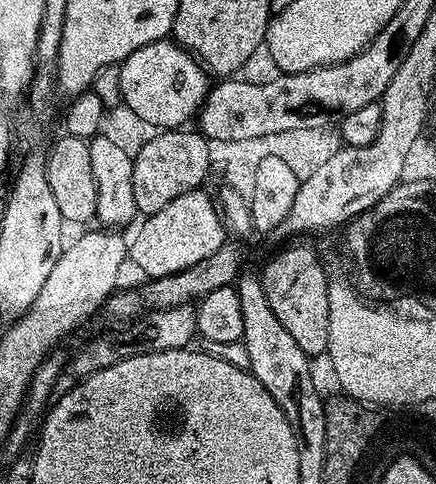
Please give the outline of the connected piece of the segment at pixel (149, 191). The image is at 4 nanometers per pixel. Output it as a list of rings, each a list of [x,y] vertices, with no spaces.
[[[161,130],[157,138],[147,142],[143,150],[133,157],[133,173],[131,182],[135,186],[135,206],[142,217],[154,216],[167,202],[175,202],[179,194],[198,191],[205,180],[205,175],[211,172],[211,165],[208,160],[208,140],[200,131],[185,132],[189,130]]]

